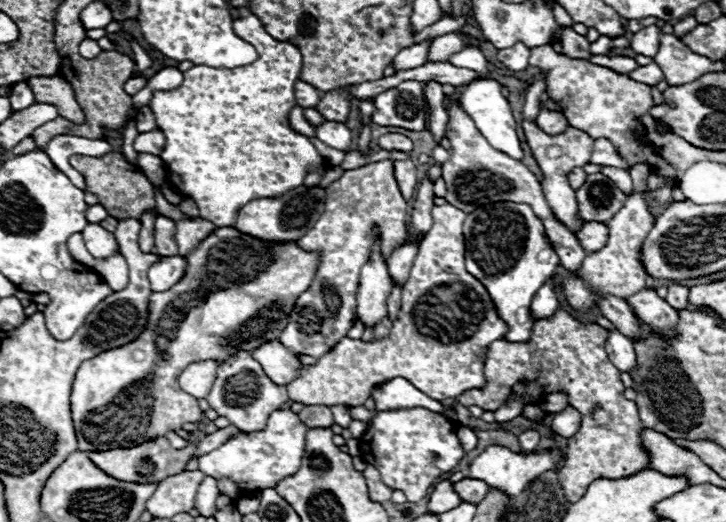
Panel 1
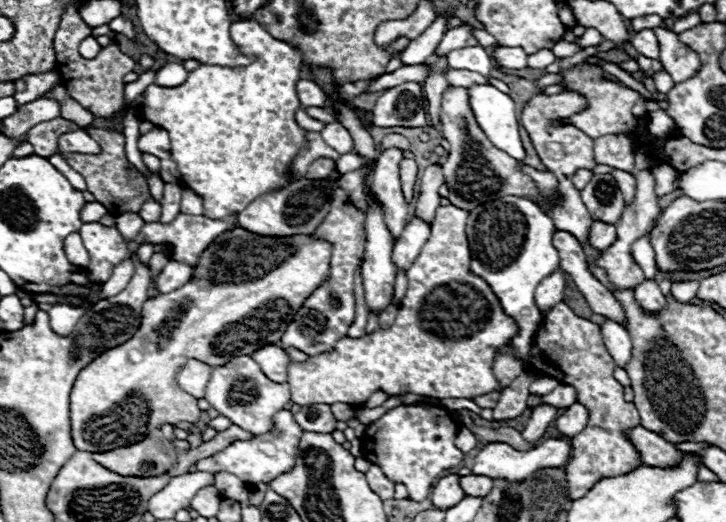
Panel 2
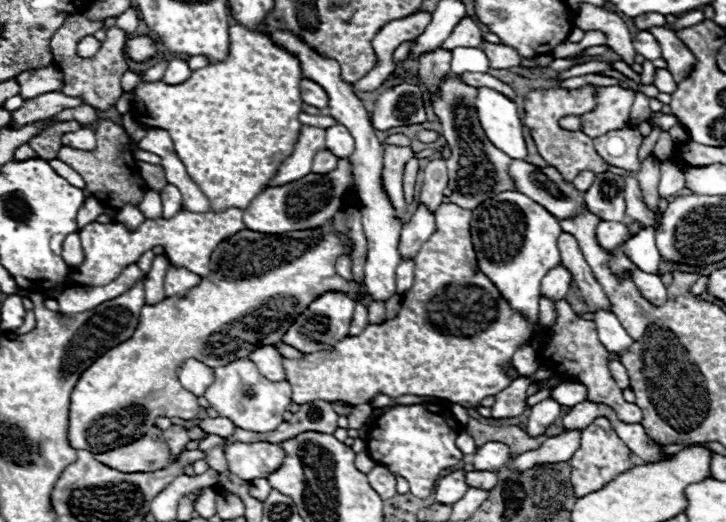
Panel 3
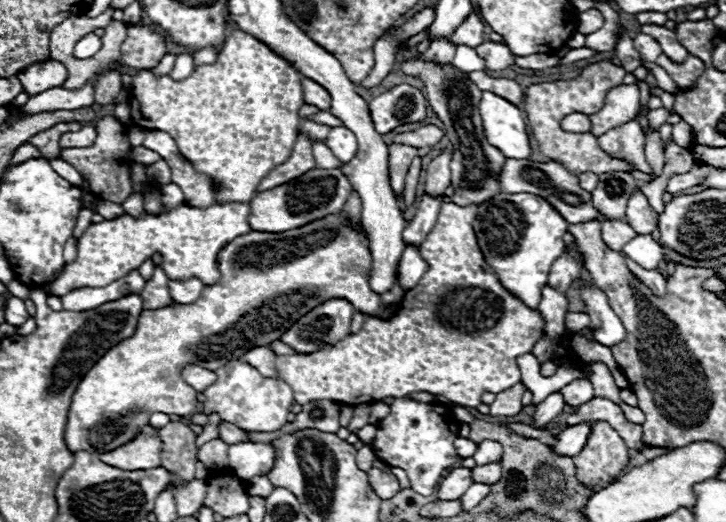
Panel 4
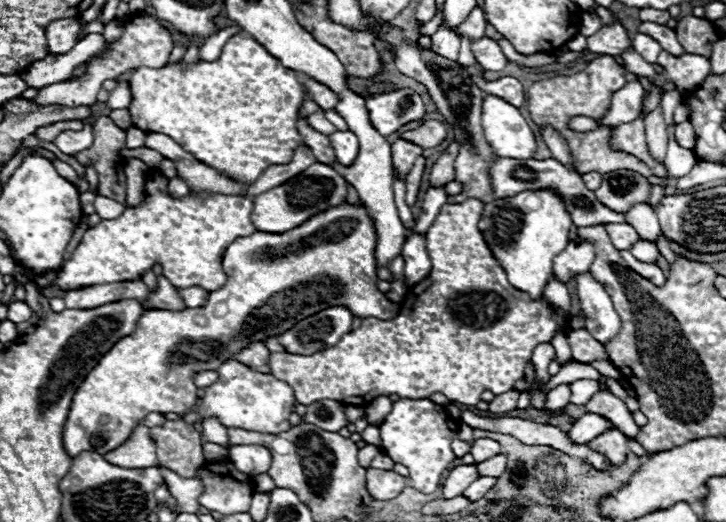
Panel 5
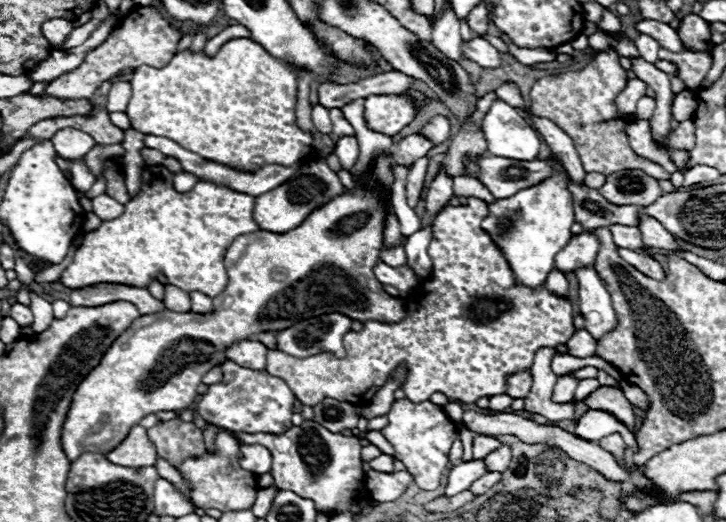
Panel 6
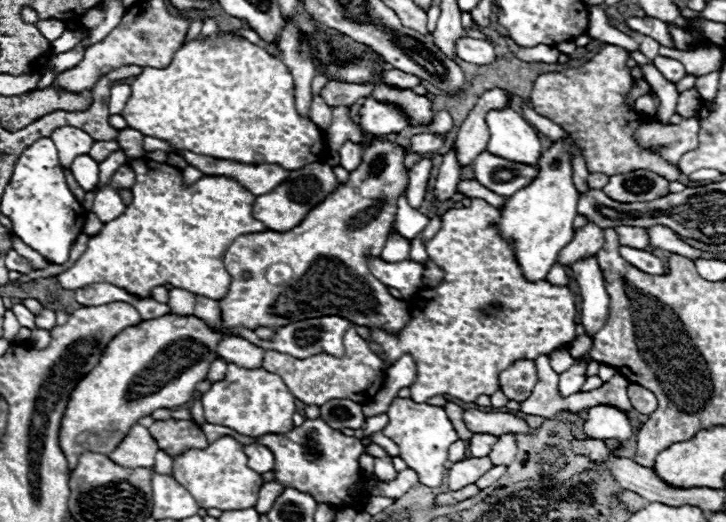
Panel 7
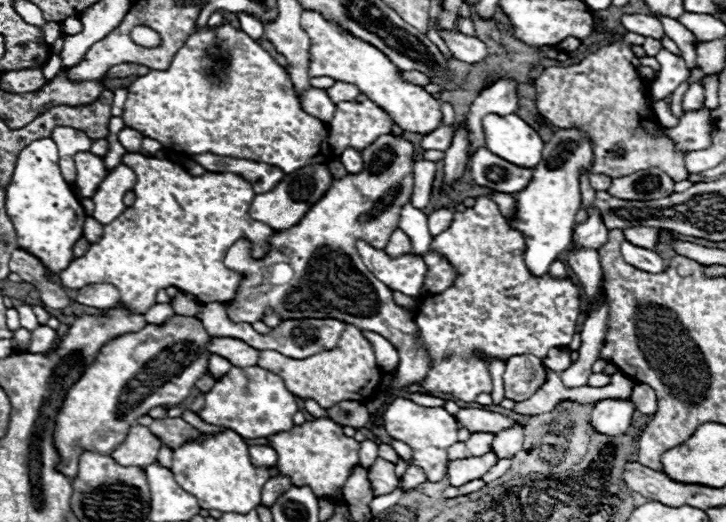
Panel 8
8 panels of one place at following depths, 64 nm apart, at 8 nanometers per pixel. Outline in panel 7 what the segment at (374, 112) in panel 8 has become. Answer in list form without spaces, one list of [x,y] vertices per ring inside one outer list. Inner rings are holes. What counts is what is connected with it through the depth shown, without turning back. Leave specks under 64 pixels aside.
[[[368,96],[360,110],[360,124],[366,132],[384,136],[384,134],[394,134],[404,130],[408,126],[408,120],[398,106],[378,102],[372,96]],[[336,106],[332,108],[332,124],[330,130],[326,132],[326,140],[330,150],[338,150],[342,146],[342,142],[352,140],[352,142],[360,142],[362,134],[360,128],[350,120],[348,116],[348,108],[346,106]]]

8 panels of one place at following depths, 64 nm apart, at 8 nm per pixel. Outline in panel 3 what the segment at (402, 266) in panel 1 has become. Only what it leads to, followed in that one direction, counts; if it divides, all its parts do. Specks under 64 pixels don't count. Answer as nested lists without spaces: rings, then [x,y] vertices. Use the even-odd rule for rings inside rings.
[[[418,206],[410,222],[406,222],[400,232],[398,252],[402,260],[414,258],[418,254],[418,248],[432,236],[432,232],[434,232],[434,214],[430,214],[424,206]]]

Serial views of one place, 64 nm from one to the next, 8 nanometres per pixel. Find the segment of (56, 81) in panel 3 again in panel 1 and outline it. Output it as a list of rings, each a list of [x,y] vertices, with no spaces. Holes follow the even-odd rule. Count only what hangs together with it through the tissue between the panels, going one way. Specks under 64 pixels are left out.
[[[18,82],[18,84],[12,84],[12,92],[10,92],[10,108],[12,112],[20,112],[22,108],[28,108],[30,104],[34,104],[34,96],[28,88],[26,82]]]

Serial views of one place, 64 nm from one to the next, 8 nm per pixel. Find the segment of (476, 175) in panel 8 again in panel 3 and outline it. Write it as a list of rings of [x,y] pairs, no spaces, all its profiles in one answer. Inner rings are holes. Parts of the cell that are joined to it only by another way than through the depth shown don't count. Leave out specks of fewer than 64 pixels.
[[[512,160],[510,176],[516,182],[516,190],[542,204],[550,214],[558,218],[574,216],[584,204],[584,192],[566,184],[556,168],[536,168],[524,160]]]

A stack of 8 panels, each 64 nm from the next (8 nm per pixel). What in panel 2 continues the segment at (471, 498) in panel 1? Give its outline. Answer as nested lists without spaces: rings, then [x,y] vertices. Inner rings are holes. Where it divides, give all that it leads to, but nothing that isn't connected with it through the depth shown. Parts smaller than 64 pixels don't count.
[[[470,474],[470,476],[460,478],[460,488],[464,488],[466,496],[482,496],[484,498],[490,492],[492,486],[494,486],[494,482],[490,478],[486,478],[486,476]]]

